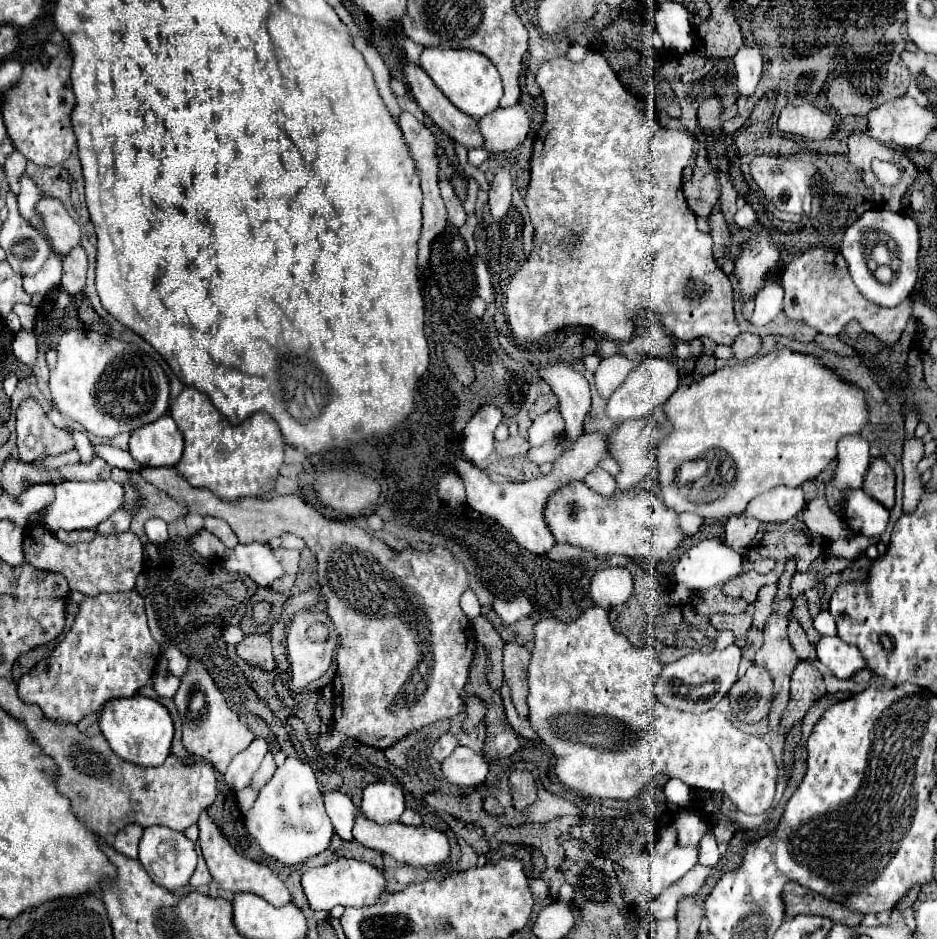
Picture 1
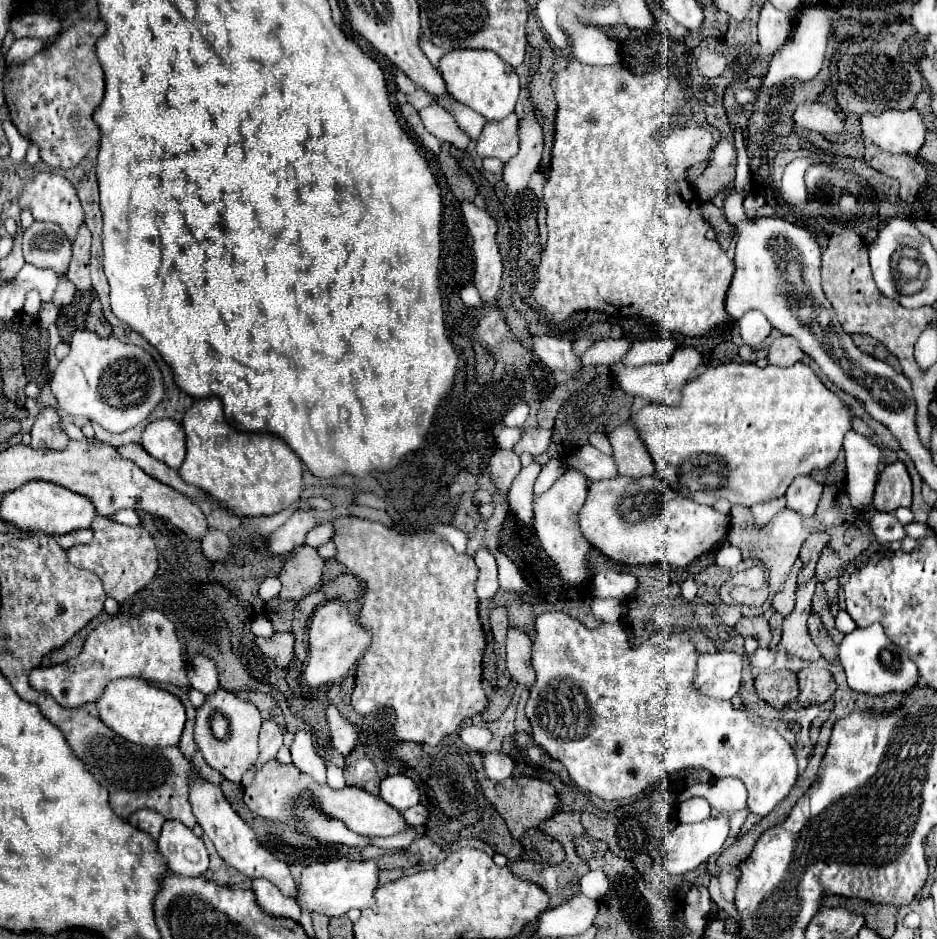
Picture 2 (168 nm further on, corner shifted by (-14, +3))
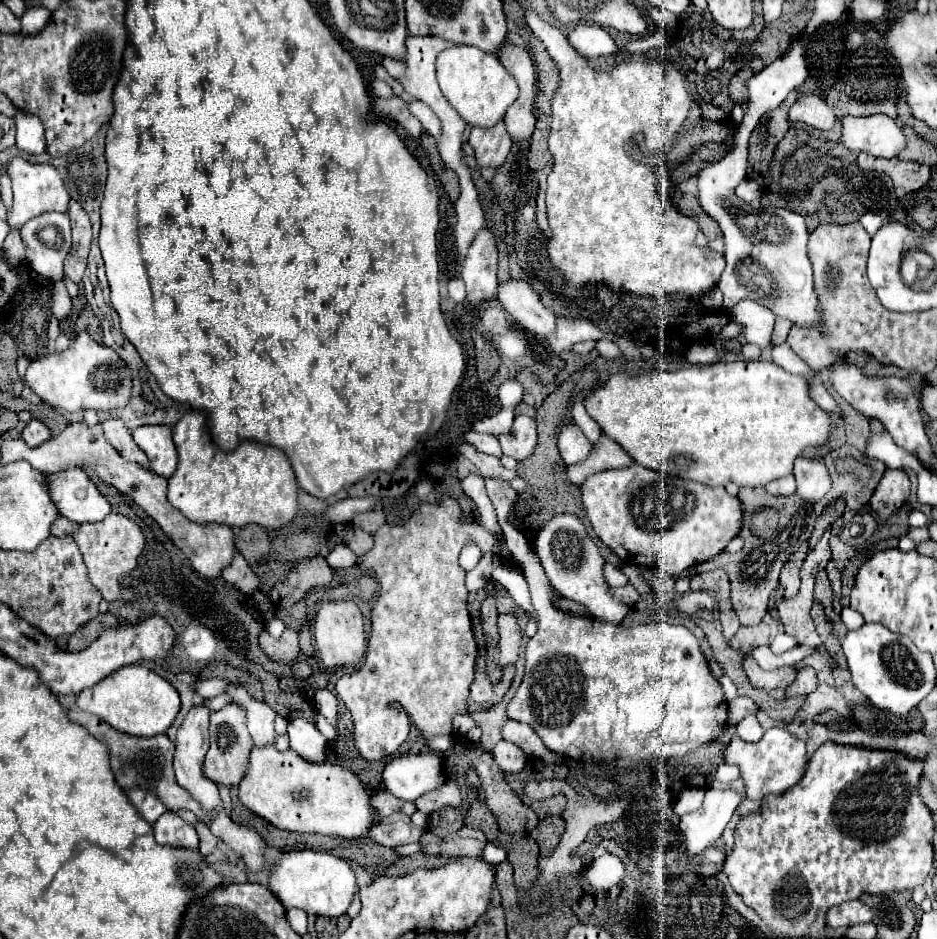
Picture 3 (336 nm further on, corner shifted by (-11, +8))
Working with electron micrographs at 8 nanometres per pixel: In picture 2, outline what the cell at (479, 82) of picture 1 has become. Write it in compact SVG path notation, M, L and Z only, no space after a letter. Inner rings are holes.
M454 49L440 59L438 65L448 93L460 103L472 107L488 121L500 121L510 115L516 107L520 93L520 79L512 67L508 67L494 51L478 51L478 49Z

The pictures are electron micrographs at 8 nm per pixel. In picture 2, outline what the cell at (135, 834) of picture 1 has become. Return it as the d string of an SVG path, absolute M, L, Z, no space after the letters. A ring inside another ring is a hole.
M140 809L130 817L130 823L142 831L146 831L152 841L156 841L160 837L160 829L164 823L164 817L160 817L160 813L150 811L150 809Z

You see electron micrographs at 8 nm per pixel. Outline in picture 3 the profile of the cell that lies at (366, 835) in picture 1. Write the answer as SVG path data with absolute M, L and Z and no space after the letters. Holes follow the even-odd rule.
M275 744L251 748L247 774L239 782L239 798L251 812L273 826L301 834L361 838L375 816L369 794L355 774L339 764L309 762L293 750L279 752Z

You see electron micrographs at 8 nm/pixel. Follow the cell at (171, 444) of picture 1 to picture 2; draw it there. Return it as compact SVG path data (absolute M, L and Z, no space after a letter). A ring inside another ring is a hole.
M160 419L148 423L142 433L142 447L172 469L180 469L186 457L186 433L182 423Z

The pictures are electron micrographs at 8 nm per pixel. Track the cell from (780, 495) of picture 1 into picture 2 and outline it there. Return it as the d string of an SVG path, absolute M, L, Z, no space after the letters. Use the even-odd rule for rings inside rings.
M796 477L788 491L786 491L786 507L804 515L804 517L812 517L818 505L822 493L822 485L816 483L812 477Z

